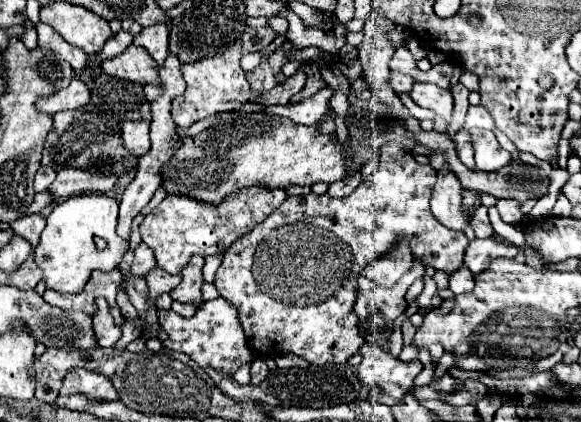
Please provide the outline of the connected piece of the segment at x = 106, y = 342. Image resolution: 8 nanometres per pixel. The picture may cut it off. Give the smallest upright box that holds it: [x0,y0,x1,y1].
[94,299,122,347]

